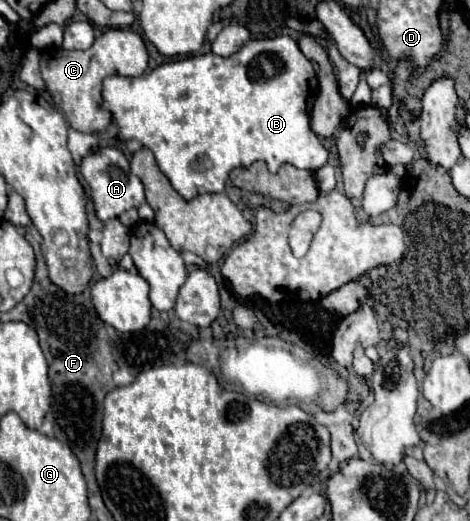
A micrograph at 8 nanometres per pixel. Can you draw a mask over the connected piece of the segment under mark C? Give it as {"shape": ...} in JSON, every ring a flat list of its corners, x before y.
{"shape":[[108,28,102,36,96,38,92,48,88,50,54,48,42,52,42,60,40,60,42,78,46,82,46,88,56,108,66,114,72,128,86,134,96,134,96,132,104,132,110,126,112,114,102,108,102,80,112,74,140,76,148,68,148,52,144,48,146,46,140,34,132,30]]}

